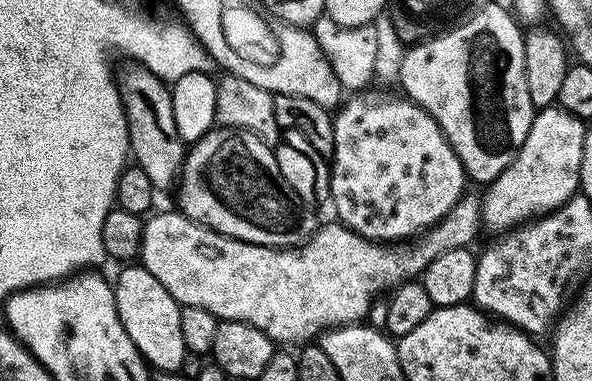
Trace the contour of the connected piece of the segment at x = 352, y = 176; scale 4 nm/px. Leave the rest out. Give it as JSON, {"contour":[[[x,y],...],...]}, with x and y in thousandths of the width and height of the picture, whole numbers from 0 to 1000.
{"contour":[[[601,241],[564,289],[556,528],[566,535],[566,559],[573,567],[568,572],[603,617],[642,638],[674,638],[699,625],[758,564],[785,514],[792,467],[742,325],[709,276],[681,249],[645,255],[627,241]]]}

